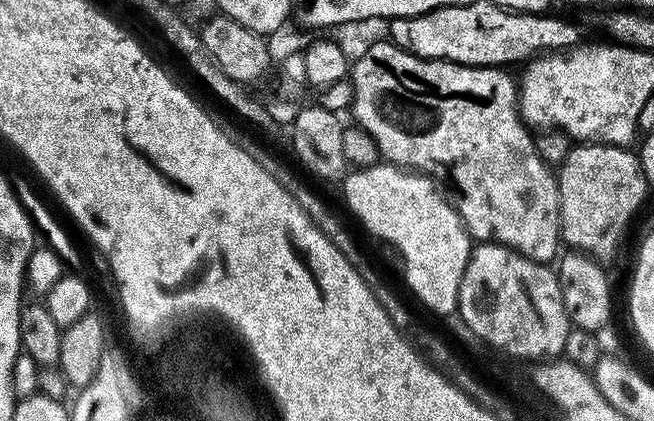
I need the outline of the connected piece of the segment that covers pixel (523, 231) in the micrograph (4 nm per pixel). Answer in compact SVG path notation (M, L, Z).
M385 42L385 44L372 44L360 57L353 59L350 64L350 79L352 82L352 106L350 109L350 116L353 116L355 123L362 130L366 130L366 134L370 134L374 138L374 142L378 142L378 150L381 157L387 163L393 166L399 166L405 170L415 170L417 173L423 174L436 181L437 185L442 186L446 193L447 199L450 201L456 213L460 215L461 222L464 223L464 228L468 232L469 237L476 242L491 242L494 244L504 244L507 248L514 248L521 252L526 258L537 260L539 264L548 264L557 259L558 253L562 248L562 241L560 239L560 186L558 183L558 176L553 169L548 167L546 162L542 162L542 158L538 158L538 150L536 149L536 141L533 133L530 131L529 125L525 124L524 119L520 117L520 110L518 107L518 80L515 75L511 76L511 71L505 70L503 67L499 68L472 68L468 64L455 64L449 60L423 60L414 54L410 54L406 50L402 50L397 44Z

